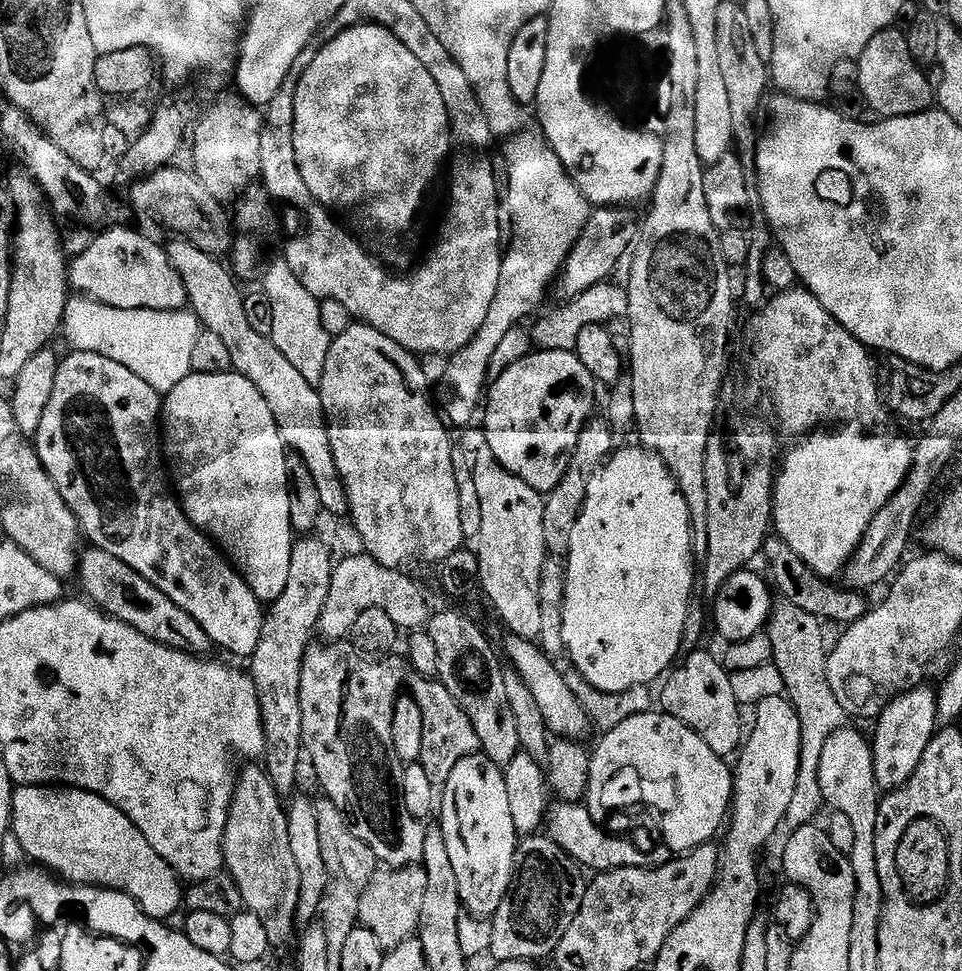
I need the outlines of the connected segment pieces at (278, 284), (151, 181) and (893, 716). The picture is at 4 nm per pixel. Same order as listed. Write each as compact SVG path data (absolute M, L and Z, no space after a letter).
M280 262L266 272L263 273L262 288L268 294L273 310L273 332L270 338L276 343L278 350L286 354L288 361L294 365L294 370L304 375L306 382L319 385L320 369L326 366L326 354L333 341L333 337L323 326L324 310L321 310L321 301L302 286L287 262Z
M169 166L151 172L133 183L132 204L140 212L145 212L152 220L157 220L164 228L169 228L181 240L189 240L198 250L217 258L224 258L232 251L234 224L221 201L215 200L197 180L191 171Z
M921 686L912 688L902 696L895 696L886 705L875 721L876 740L872 744L872 756L876 760L876 787L880 790L895 790L904 787L904 783L918 770L926 746L930 746L932 737L938 731L937 689Z

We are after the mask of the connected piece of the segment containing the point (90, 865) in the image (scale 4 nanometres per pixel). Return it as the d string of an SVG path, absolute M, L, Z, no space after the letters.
M26 784L17 787L12 794L12 832L18 838L18 842L22 842L22 850L29 861L43 866L49 873L55 874L59 879L70 884L91 884L97 888L113 888L115 892L125 892L126 895L134 898L138 902L141 910L152 920L159 920L161 922L171 921L171 916L179 908L182 908L182 905L185 903L186 888L182 883L181 876L164 861L162 854L158 854L158 850L154 850L154 846L150 846L150 842L146 842L146 838L142 838L138 826L134 826L134 822L130 822L130 818L126 818L126 814L122 814L122 810L118 810L118 806L111 804L104 796L99 796L93 792L87 792L81 788L73 788L71 786Z

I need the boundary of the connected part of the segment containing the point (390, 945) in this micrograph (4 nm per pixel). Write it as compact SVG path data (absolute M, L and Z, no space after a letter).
M413 866L410 868L389 868L381 867L370 878L368 888L364 896L358 902L360 908L359 923L365 928L369 928L378 938L378 946L383 948L385 953L392 952L402 942L413 939L420 931L420 919L422 918L422 906L426 902L426 870L422 866Z

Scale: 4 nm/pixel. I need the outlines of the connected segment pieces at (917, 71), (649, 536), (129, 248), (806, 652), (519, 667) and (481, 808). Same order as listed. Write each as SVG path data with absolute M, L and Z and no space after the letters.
M893 26L882 30L870 38L870 46L862 50L859 58L860 86L859 95L877 113L880 118L889 116L909 116L929 111L934 104L934 84L928 81L925 69L914 62L910 54L907 35Z
M643 446L635 447L624 448L621 452L620 449L613 451L608 463L588 483L586 502L582 506L580 516L576 519L574 534L566 553L566 571L564 574L566 594L564 595L564 621L562 622L564 649L567 659L572 659L571 667L580 673L582 679L590 682L590 686L594 686L603 692L625 692L631 688L655 685L655 680L658 679L657 681L659 681L677 663L684 646L684 631L686 630L688 613L694 607L692 591L695 590L696 586L698 588L698 568L696 572L698 564L692 551L692 515L686 506L686 498L682 494L674 474L666 466L666 462L662 460L660 455Z
M113 226L100 236L80 257L71 261L68 283L79 295L118 310L158 310L182 312L189 307L186 286L174 270L167 251L148 236L125 226Z
M781 599L773 607L766 625L766 635L772 643L771 663L776 664L782 674L787 699L791 700L796 708L802 730L800 769L792 799L793 805L796 806L824 804L824 795L818 782L818 762L822 758L822 746L826 746L826 738L830 738L830 734L834 734L846 724L845 710L838 698L834 698L834 690L830 690L829 649L824 648L824 628L825 625L814 614L806 614L806 610L801 610L799 606L794 606L785 599Z
M511 634L505 635L505 637L505 653L503 652L503 655L506 657L506 660L506 655L508 655L508 660L512 663L509 664L511 671L514 671L520 675L522 682L526 682L526 686L530 690L530 694L534 694L534 702L538 702L538 710L542 710L542 718L546 722L549 733L556 738L567 738L577 742L583 741L585 739L583 736L587 734L588 728L590 729L588 711L580 705L578 698L570 690L567 675L565 675L563 671L560 673L559 670L552 665L555 664L553 657L550 657L544 653L540 649L539 643L530 640L523 640L522 638L518 638L517 636L513 636Z
M483 754L462 758L442 786L438 816L439 812L438 827L444 835L450 863L458 878L461 905L473 916L495 916L512 881L518 843L503 767Z

